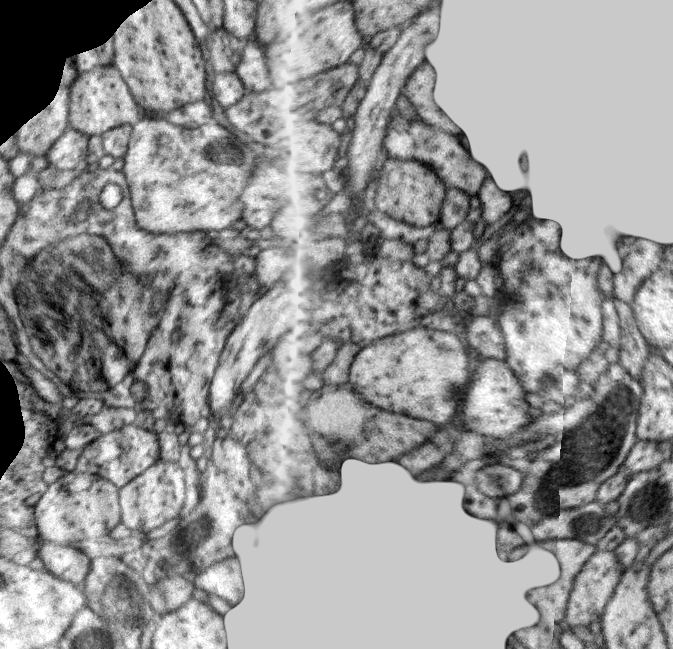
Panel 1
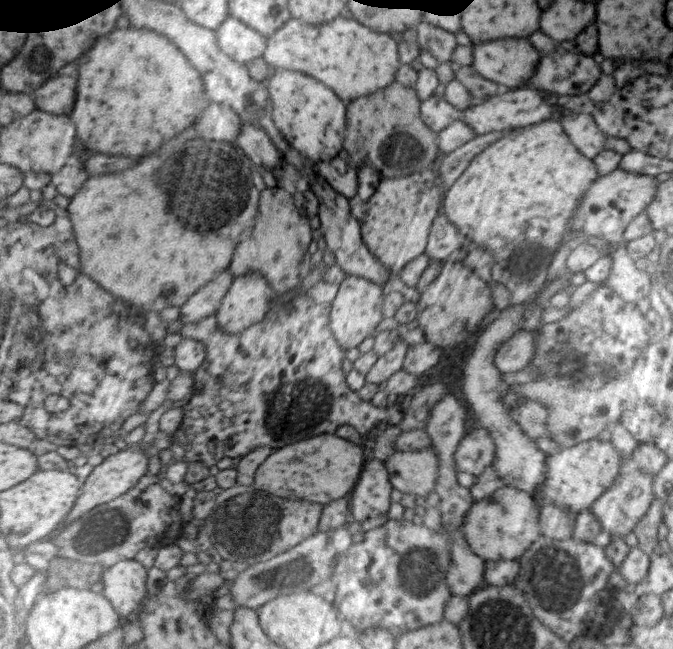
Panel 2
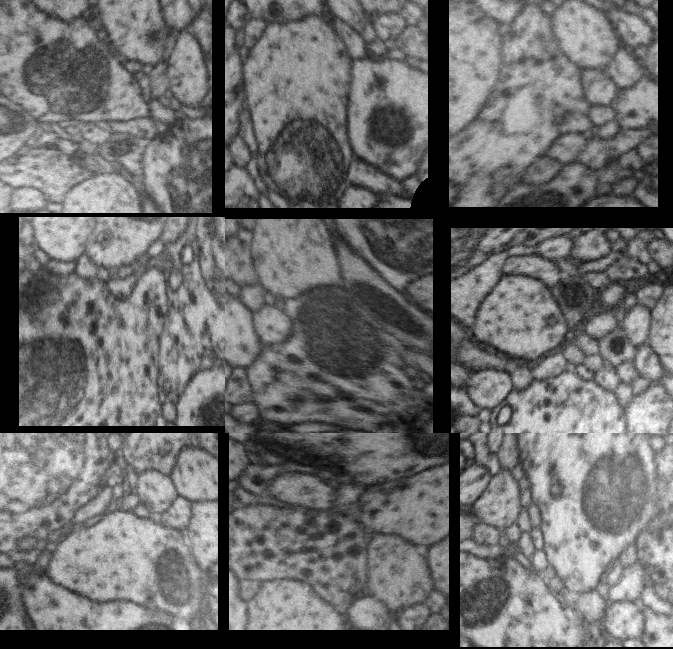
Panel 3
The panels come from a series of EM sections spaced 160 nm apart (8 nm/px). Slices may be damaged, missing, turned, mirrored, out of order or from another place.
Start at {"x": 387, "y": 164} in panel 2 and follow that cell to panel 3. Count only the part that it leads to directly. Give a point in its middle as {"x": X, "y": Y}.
{"x": 396, "y": 575}

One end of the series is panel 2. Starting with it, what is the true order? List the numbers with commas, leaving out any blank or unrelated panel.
2, 1, 3

